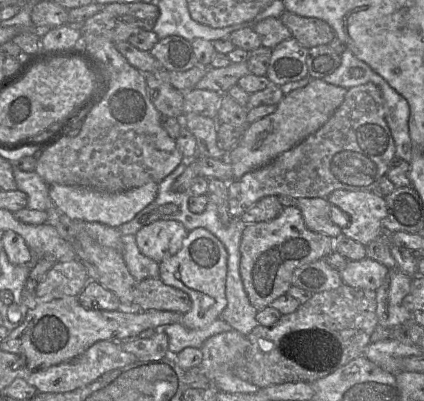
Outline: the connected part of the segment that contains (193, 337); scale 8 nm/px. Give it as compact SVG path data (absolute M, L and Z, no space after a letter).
M217 319L203 329L188 329L181 322L162 327L169 340L169 354L176 355L187 347L201 348L210 337L233 330L231 326L222 319Z

